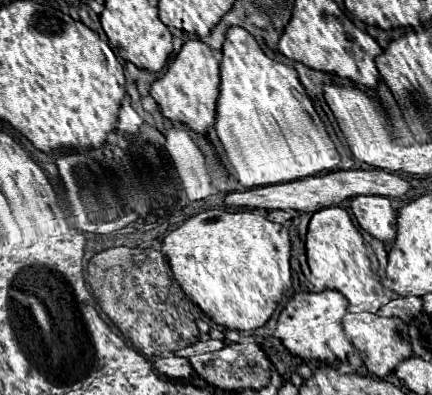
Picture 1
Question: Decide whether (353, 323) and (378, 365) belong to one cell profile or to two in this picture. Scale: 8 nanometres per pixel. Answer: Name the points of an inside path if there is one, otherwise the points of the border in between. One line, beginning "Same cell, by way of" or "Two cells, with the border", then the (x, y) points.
Same cell, by way of (372, 343)

